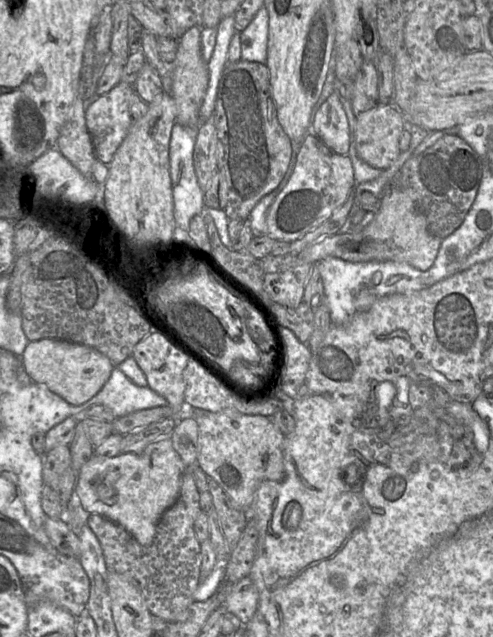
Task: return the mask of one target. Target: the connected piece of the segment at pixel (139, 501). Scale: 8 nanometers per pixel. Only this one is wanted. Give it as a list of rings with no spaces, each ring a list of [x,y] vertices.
[[[170,438],[151,442],[139,454],[121,453],[116,457],[93,455],[81,468],[77,476],[75,494],[84,511],[103,516],[128,531],[142,546],[149,546],[155,537],[157,524],[163,513],[179,498],[181,479],[186,470]]]

